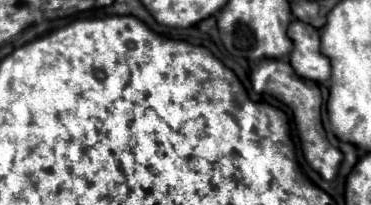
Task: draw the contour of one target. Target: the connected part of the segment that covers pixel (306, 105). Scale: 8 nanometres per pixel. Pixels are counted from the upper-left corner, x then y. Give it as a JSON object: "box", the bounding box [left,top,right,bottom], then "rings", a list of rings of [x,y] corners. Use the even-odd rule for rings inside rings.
{"box":[251,59,343,180],"rings":[[[266,59],[261,61],[251,72],[251,83],[254,91],[258,94],[271,94],[283,104],[287,104],[293,112],[293,120],[297,124],[297,132],[301,138],[301,150],[309,166],[319,172],[325,180],[333,180],[339,164],[343,160],[341,150],[331,146],[326,137],[321,122],[321,92],[319,86],[311,80],[303,80],[295,74],[295,70],[289,66],[289,62],[277,59]]]}

